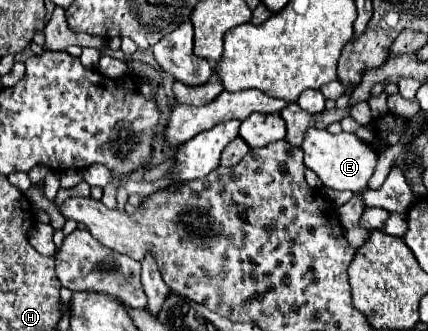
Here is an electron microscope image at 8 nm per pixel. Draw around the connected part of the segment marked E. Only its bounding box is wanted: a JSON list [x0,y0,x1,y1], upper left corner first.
[302,127,378,193]

